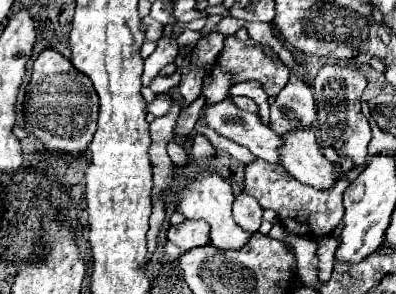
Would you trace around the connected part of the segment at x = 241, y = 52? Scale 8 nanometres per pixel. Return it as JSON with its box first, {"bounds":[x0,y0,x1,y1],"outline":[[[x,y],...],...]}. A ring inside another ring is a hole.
{"bounds":[218,36,288,96],"outline":[[[234,36],[226,38],[218,62],[224,72],[234,74],[234,82],[262,82],[268,96],[276,96],[288,80],[288,68],[278,60],[278,56],[268,58],[260,46],[246,46]]]}

